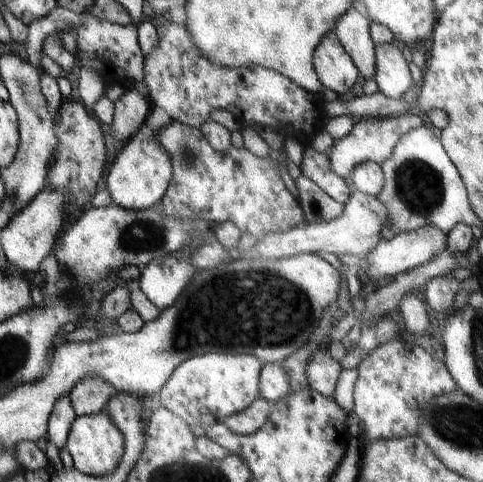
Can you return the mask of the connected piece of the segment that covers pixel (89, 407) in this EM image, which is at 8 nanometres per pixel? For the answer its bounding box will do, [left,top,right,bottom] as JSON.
[68,375,118,417]

